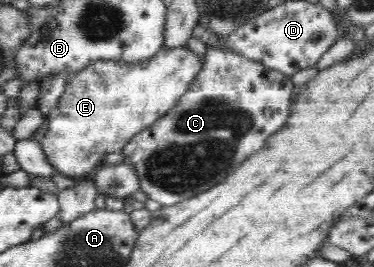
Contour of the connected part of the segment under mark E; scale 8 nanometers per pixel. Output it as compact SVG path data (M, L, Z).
M186 45L169 50L163 48L154 57L139 64L96 62L67 80L58 107L44 117L43 124L32 137L42 144L54 171L71 180L84 177L100 167L108 153L121 151L133 135L170 111L195 82L196 76L203 70L204 60Z

